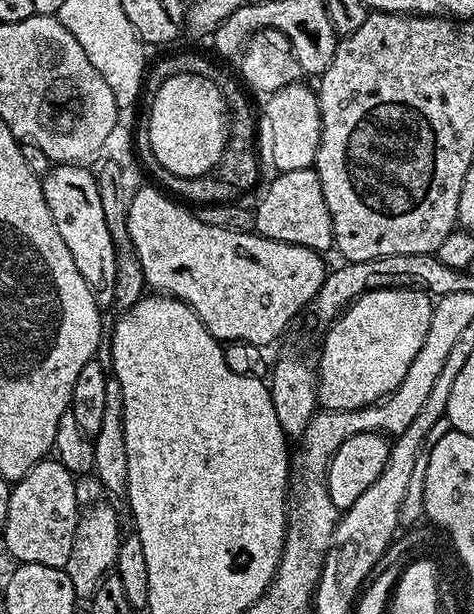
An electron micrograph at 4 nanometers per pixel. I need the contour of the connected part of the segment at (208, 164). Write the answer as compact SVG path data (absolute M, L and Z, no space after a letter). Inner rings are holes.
M183 71L179 75L169 77L157 89L155 95L150 96L151 116L147 119L147 143L151 146L151 155L171 175L179 179L195 179L198 175L207 175L218 168L221 153L227 144L229 130L229 116L227 102L217 89L214 79L206 79L200 75L193 75Z

